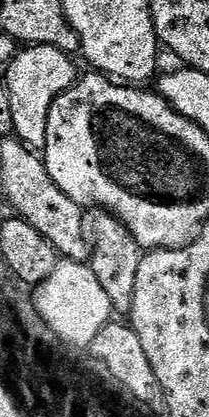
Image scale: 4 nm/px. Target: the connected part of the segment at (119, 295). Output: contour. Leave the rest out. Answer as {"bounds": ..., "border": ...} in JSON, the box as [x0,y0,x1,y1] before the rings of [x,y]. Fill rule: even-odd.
{"bounds":[83,208,143,315],"border":[[[90,208],[83,219],[85,238],[90,243],[88,266],[95,271],[107,299],[111,299],[114,314],[127,315],[135,303],[135,279],[139,276],[139,263],[143,256],[141,244],[127,231],[127,227],[114,213],[106,209]]]}

